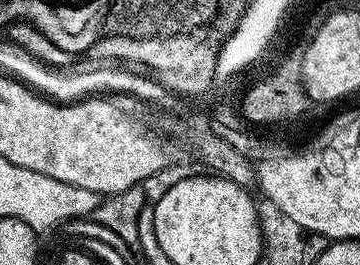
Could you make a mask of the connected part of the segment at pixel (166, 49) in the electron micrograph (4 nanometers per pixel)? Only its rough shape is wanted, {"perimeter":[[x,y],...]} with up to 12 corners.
{"perimeter":[[228,31],[131,32],[144,69],[182,96],[208,93]]}

